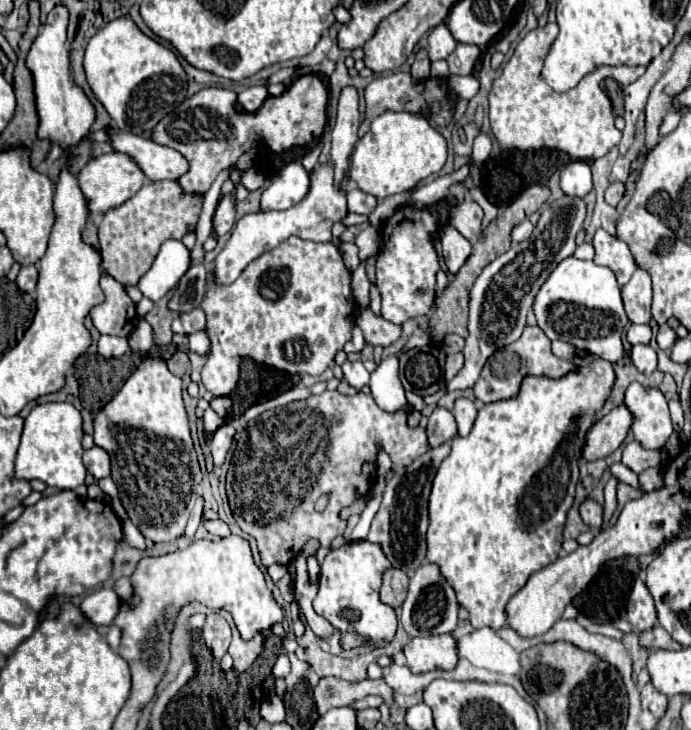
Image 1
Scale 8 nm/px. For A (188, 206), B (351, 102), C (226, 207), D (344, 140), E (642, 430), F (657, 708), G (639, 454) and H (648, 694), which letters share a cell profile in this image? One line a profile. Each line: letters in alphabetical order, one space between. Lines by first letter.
A
B D
C
E
F H
G

